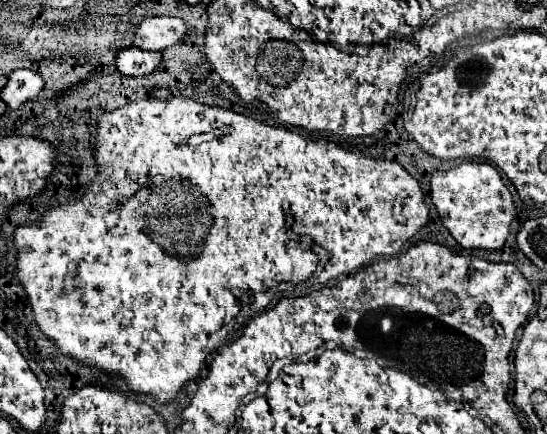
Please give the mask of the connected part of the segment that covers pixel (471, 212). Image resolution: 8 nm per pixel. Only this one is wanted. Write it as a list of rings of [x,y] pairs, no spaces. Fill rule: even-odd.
[[[462,163],[450,171],[436,171],[430,181],[430,197],[444,227],[464,249],[500,251],[514,221],[514,201],[500,173],[488,163]]]

